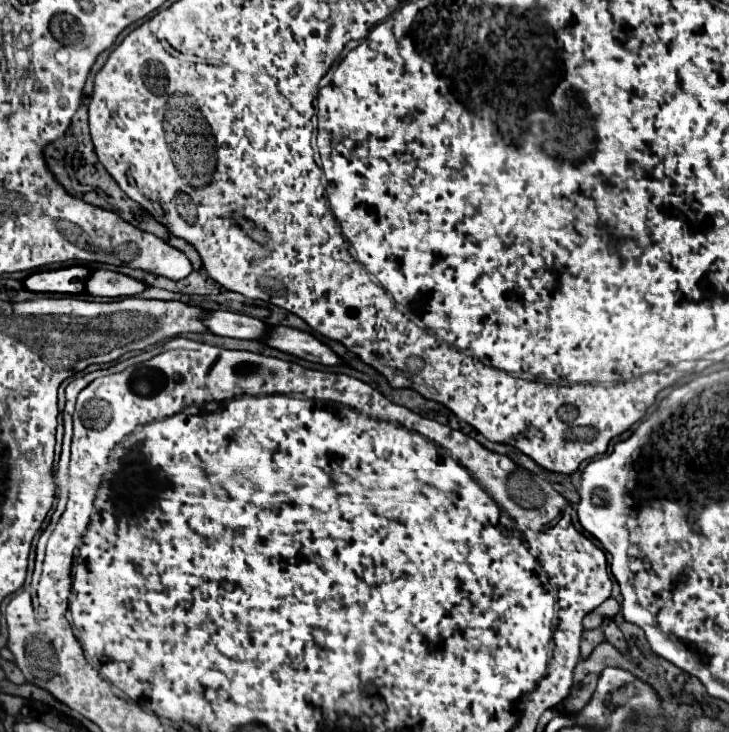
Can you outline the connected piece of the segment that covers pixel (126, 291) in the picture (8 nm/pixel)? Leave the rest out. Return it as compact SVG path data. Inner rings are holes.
M98 269L90 275L86 291L94 297L108 297L108 299L118 299L118 297L132 297L138 295L146 289L148 285L144 281L138 281L130 275L110 271L110 269Z

